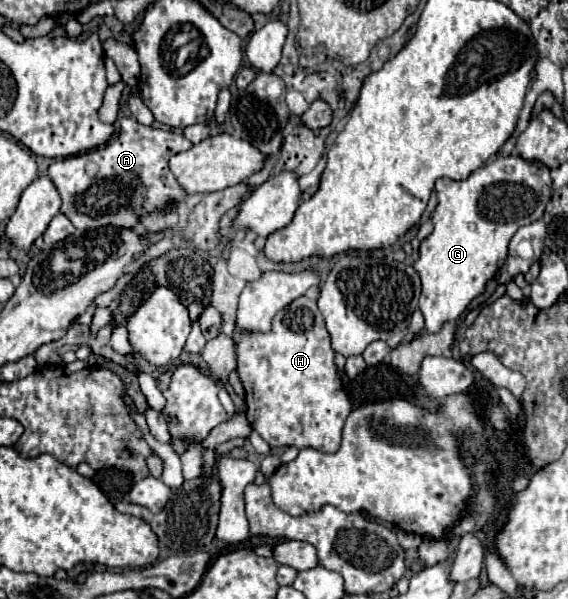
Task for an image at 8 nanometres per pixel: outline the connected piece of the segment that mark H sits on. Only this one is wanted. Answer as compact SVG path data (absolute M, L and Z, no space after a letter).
M298 297L286 309L278 311L270 333L246 333L246 337L236 337L236 355L236 371L246 391L246 417L252 429L270 447L314 447L324 453L338 451L342 427L352 411L352 405L342 389L342 381L334 365L334 351L330 347L330 333L326 331L326 323L314 299Z

